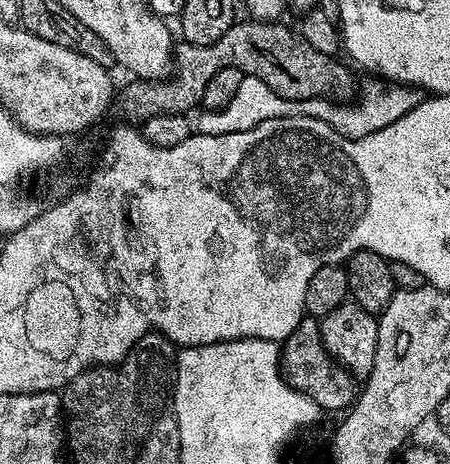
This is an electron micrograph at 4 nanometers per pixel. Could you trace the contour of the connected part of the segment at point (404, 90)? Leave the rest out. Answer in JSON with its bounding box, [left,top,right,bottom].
[197,76,421,138]

